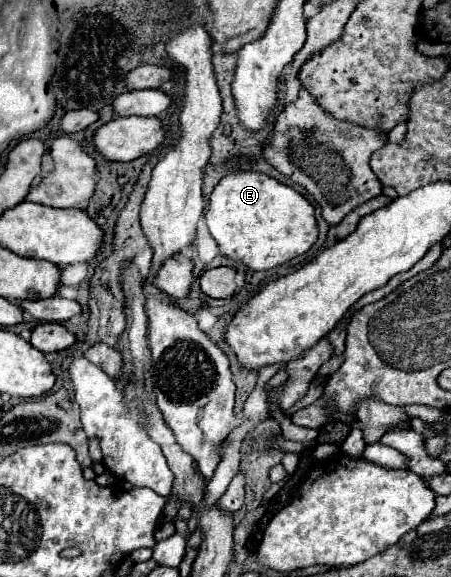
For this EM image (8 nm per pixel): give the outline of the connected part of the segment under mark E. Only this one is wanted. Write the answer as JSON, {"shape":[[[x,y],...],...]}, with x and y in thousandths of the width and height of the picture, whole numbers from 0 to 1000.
{"shape":[[[525,296],[494,307],[468,334],[455,380],[486,435],[561,470],[605,466],[672,442],[698,425],[707,407],[698,359],[663,331],[561,296]]]}

